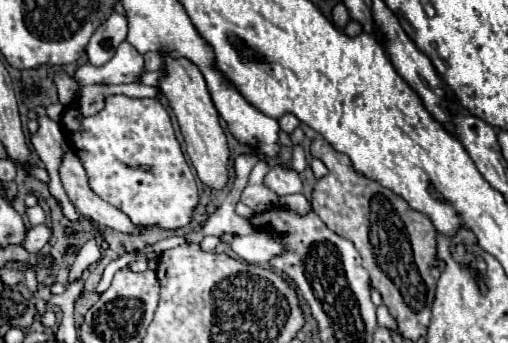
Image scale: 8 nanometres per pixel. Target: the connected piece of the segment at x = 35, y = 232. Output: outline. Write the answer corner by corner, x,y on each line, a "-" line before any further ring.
40,224
26,234
24,248
28,248
30,252
40,252
42,246
48,242
48,238
50,238
50,228
46,224

